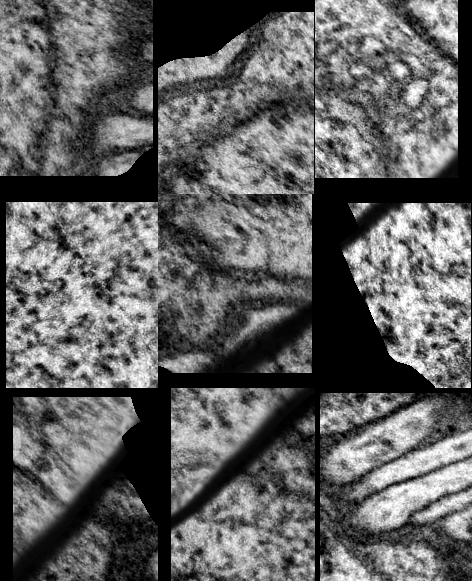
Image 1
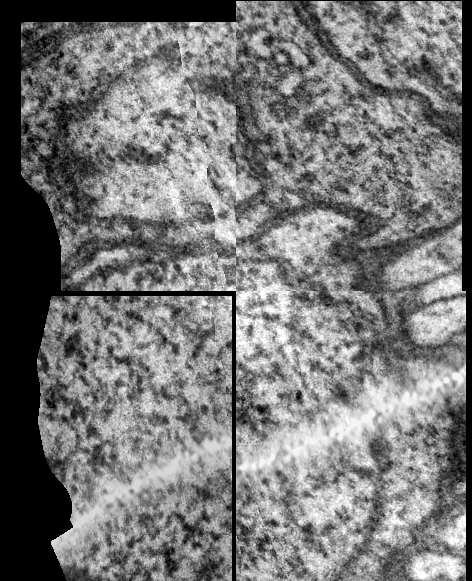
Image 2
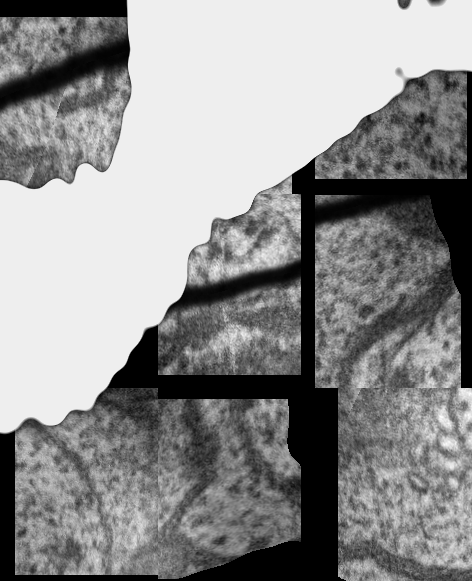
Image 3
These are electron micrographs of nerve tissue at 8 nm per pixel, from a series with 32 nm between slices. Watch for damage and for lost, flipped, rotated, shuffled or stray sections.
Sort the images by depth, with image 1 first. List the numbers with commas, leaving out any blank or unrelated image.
1, 2, 3

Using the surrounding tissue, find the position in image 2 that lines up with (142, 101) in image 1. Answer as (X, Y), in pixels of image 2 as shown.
(441, 537)

